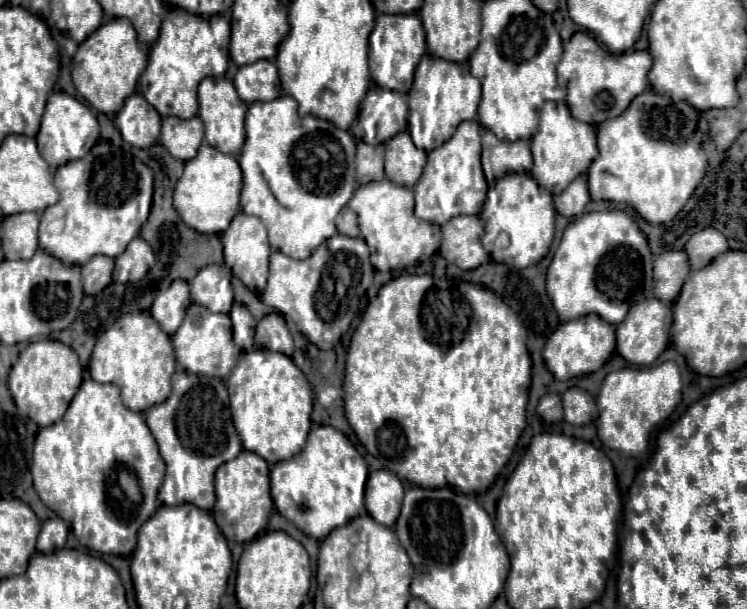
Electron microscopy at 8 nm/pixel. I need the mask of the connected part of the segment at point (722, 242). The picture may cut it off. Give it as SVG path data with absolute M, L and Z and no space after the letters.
M705 228L697 234L693 234L689 238L689 242L685 244L685 252L689 256L691 270L705 268L715 256L719 256L727 250L729 250L727 238L715 228Z

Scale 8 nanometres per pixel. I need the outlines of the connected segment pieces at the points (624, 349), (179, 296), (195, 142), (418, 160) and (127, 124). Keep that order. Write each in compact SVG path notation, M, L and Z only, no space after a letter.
M647 298L643 302L637 302L629 310L627 318L621 324L617 324L617 352L635 366L653 364L669 344L671 324L673 324L671 306L659 302L657 298Z
M175 280L163 294L153 300L151 316L157 320L161 330L171 336L181 326L189 304L189 284L185 280Z
M165 118L161 128L161 144L179 160L191 160L197 154L197 148L203 140L203 122L199 118L181 120Z
M399 132L385 144L385 174L395 184L413 188L425 168L427 154L411 142L409 132Z
M133 94L125 100L125 106L115 118L125 142L137 148L149 148L159 140L161 116L159 112L139 94Z

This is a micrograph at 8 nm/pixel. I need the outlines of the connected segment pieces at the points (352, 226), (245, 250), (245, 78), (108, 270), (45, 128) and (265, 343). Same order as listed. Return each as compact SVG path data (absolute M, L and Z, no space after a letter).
M343 208L337 218L337 232L345 236L359 236L359 226L357 226L357 214L351 208Z
M239 212L231 226L221 234L221 242L225 248L225 264L231 268L233 276L237 276L249 290L263 292L267 284L267 268L269 268L269 242L267 242L267 228L265 224L249 214Z
M259 60L255 64L241 66L233 82L235 82L239 96L247 104L253 104L259 100L263 102L275 100L281 94L277 66L269 60Z
M95 256L95 258L91 258L91 262L81 266L81 274L83 274L85 294L97 294L111 282L113 258Z
M53 92L47 98L45 114L41 120L41 130L37 134L37 146L43 158L49 162L49 166L57 168L71 160L83 158L97 140L99 140L99 122L85 104L81 104L77 98L65 92Z
M277 312L259 320L257 332L255 332L255 342L273 352L281 352L287 356L293 354L293 338L287 330L287 324L283 322L283 316Z

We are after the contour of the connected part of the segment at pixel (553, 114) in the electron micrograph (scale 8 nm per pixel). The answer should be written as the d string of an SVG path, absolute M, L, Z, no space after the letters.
M545 102L541 110L539 130L531 140L531 152L531 176L539 182L539 186L551 190L553 194L561 194L577 176L585 174L589 170L589 164L597 158L599 152L595 144L595 128L573 118L565 102Z

